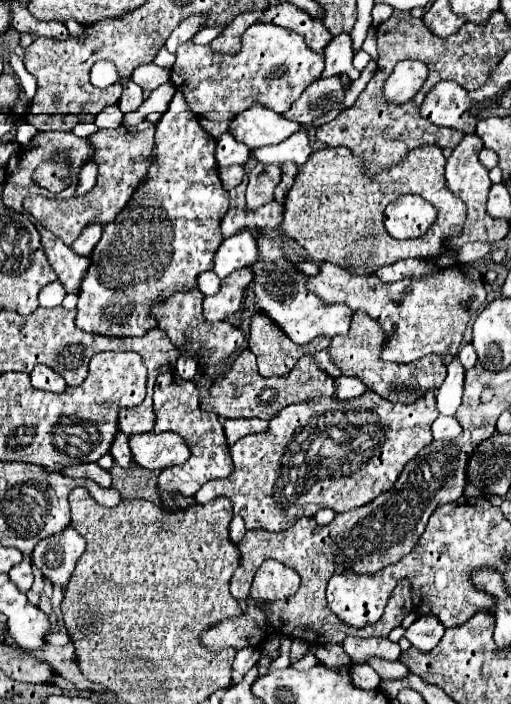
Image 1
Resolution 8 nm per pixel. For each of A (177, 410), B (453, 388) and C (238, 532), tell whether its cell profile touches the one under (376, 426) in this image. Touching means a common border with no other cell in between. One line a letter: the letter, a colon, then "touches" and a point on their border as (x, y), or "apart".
A: touches (219, 477)
B: touches (435, 403)
C: touches (242, 520)

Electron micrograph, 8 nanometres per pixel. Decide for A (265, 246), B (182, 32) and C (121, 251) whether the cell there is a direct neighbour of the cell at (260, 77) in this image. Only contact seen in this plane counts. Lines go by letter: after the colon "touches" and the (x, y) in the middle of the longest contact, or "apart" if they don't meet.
A: apart
B: touches (181, 43)
C: touches (186, 103)

